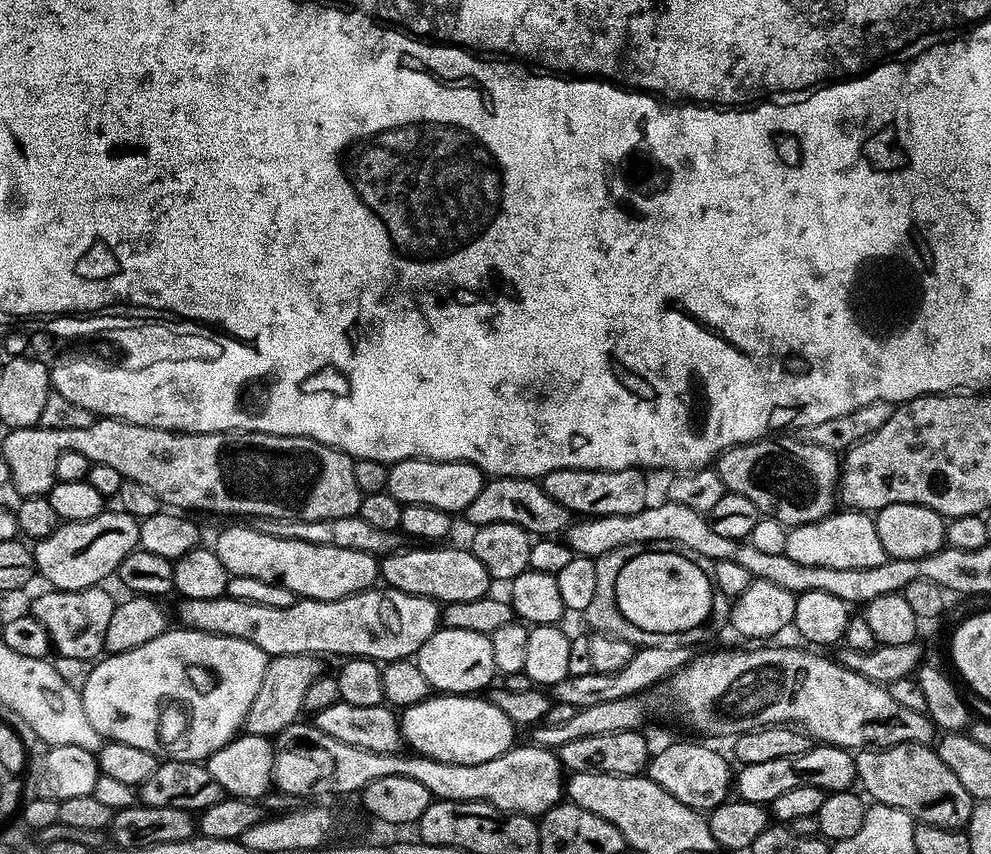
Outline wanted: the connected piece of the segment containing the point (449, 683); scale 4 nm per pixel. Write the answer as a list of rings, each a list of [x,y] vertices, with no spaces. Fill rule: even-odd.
[[[443,626],[437,628],[416,651],[414,663],[418,670],[422,670],[429,689],[440,694],[480,694],[483,693],[483,688],[487,689],[493,683],[491,680],[498,676],[494,666],[492,637],[474,634],[474,630],[454,630]]]

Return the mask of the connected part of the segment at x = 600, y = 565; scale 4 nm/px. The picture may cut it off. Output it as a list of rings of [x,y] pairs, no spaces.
[[[627,544],[626,546],[618,546],[614,550],[610,550],[606,554],[595,557],[595,589],[594,598],[590,604],[586,606],[582,613],[582,619],[592,627],[593,633],[601,636],[609,636],[610,638],[622,638],[622,642],[630,642],[636,648],[649,648],[650,646],[686,646],[692,648],[696,644],[702,644],[706,638],[702,634],[703,629],[691,628],[685,632],[671,632],[670,634],[658,634],[657,632],[647,632],[638,626],[634,626],[634,622],[630,622],[626,618],[626,614],[622,614],[622,610],[618,610],[618,602],[616,601],[616,582],[618,574],[622,570],[622,566],[626,566],[626,562],[630,562],[630,558],[634,558],[641,552],[641,545]]]

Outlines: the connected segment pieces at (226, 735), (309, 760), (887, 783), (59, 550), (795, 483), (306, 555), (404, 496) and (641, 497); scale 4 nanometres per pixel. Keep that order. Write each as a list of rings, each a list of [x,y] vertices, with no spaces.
[[[176,626],[163,632],[158,638],[146,642],[146,646],[138,646],[134,650],[125,652],[113,652],[97,659],[90,671],[90,678],[87,678],[84,688],[79,691],[84,707],[84,716],[90,718],[90,726],[94,726],[94,730],[98,730],[101,738],[126,742],[126,746],[138,746],[138,750],[154,752],[169,760],[204,762],[209,756],[213,756],[219,748],[235,740],[243,729],[244,719],[250,710],[250,702],[254,702],[254,694],[258,694],[258,686],[262,686],[262,678],[266,674],[269,659],[265,652],[258,650],[258,646],[254,646],[254,642],[242,642],[242,638],[226,638],[218,634],[195,632],[192,628]]]
[[[304,723],[286,726],[274,738],[272,779],[275,787],[288,796],[344,796],[347,792],[360,793],[377,778],[414,778],[437,800],[485,800],[498,810],[539,818],[561,803],[566,792],[566,772],[559,755],[551,748],[540,748],[531,742],[525,742],[521,748],[513,746],[498,754],[498,758],[490,758],[490,762],[451,764],[415,754],[403,756],[400,750],[375,752],[346,746],[346,742],[330,738],[330,734],[322,734],[315,723]]]
[[[895,744],[889,748],[866,748],[855,753],[859,787],[875,803],[906,810],[922,824],[963,829],[974,807],[972,795],[927,744]]]
[[[105,510],[98,518],[86,522],[73,520],[61,523],[46,538],[35,541],[32,557],[36,571],[49,580],[51,587],[58,591],[82,591],[83,588],[94,588],[103,585],[108,575],[119,569],[122,558],[137,551],[140,542],[140,521],[136,517]]]
[[[799,438],[772,439],[734,444],[716,457],[714,467],[725,489],[750,498],[761,517],[769,516],[785,526],[809,524],[831,516],[838,504],[841,461],[837,453],[810,446]]]
[[[232,522],[216,536],[214,551],[218,554],[218,562],[226,566],[229,576],[245,576],[246,578],[262,578],[262,582],[274,582],[278,586],[286,586],[296,597],[305,600],[341,600],[355,592],[365,592],[378,580],[378,560],[369,552],[362,550],[342,550],[342,546],[322,546],[314,542],[302,542],[290,538],[274,538],[274,534],[262,534],[255,526],[244,522]]]
[[[410,460],[395,461],[388,470],[386,491],[402,505],[434,506],[437,510],[446,510],[453,514],[462,514],[478,498],[486,474],[478,466],[465,460]]]
[[[563,468],[550,470],[542,478],[546,494],[554,502],[566,506],[570,514],[580,518],[613,516],[614,514],[638,514],[646,508],[645,473],[638,468],[606,470],[605,468]]]

